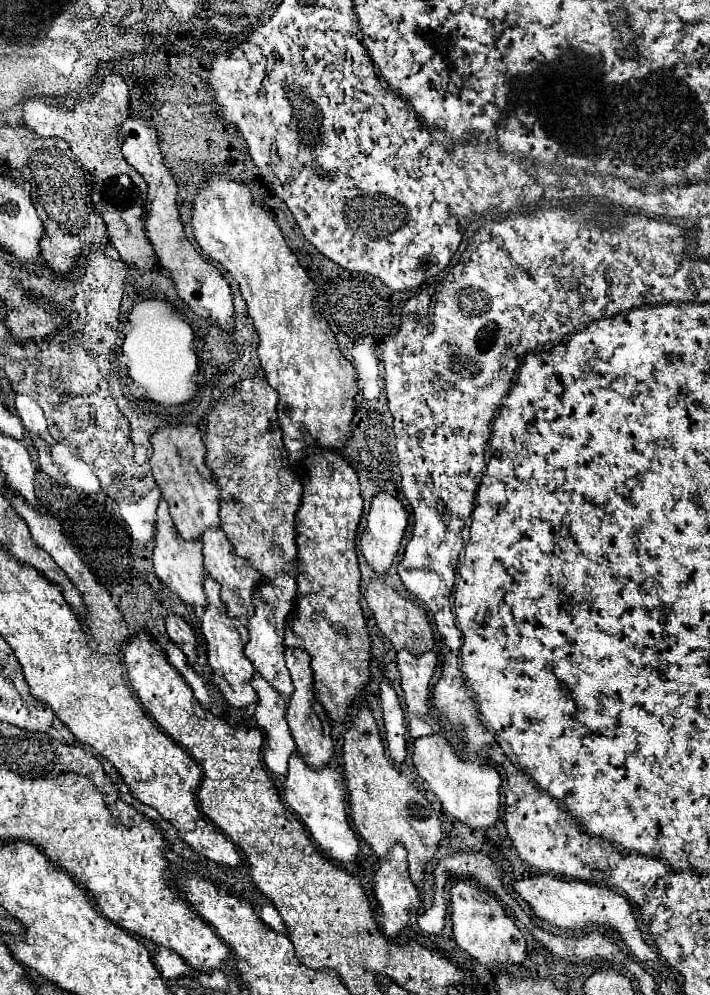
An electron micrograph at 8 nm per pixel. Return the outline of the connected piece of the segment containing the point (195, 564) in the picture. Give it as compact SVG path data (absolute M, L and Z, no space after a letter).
M165 499L159 501L157 507L157 525L155 525L155 549L153 549L153 569L157 573L157 577L173 591L179 595L179 599L183 599L185 603L191 605L205 605L205 595L203 595L203 577L205 577L205 569L203 569L203 555L201 555L203 543L197 539L181 539L181 535L177 533L171 517L169 517L169 509Z

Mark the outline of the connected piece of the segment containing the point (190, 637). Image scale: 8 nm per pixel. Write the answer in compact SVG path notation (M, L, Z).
M171 615L167 619L167 635L187 655L187 663L193 665L197 659L197 653L195 653L197 639L195 639L191 627L179 615Z

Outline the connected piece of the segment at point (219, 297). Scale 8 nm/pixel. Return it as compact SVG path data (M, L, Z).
M129 115L125 123L121 125L119 133L123 135L123 157L129 165L133 165L141 177L149 185L149 197L147 197L147 209L145 209L145 233L157 253L157 261L161 267L165 267L173 281L177 295L201 317L209 317L217 321L225 331L233 329L233 295L227 279L221 275L221 271L211 265L207 259L201 257L201 253L189 243L189 239L183 233L183 225L179 221L177 213L177 183L173 181L169 169L163 165L163 155L157 145L157 131L139 115Z

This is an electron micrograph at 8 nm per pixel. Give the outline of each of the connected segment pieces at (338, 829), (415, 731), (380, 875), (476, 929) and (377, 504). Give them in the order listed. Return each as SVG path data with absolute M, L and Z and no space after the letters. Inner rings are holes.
M295 751L289 757L289 771L287 771L285 789L283 789L283 803L299 815L299 819L305 823L311 837L319 843L321 851L327 857L337 859L341 863L355 861L355 857L359 853L359 843L347 821L345 785L343 785L343 775L337 769L333 769L329 765L325 765L321 769L313 769L309 765L305 765L303 759L299 757L299 753Z
M411 651L397 653L397 667L401 673L401 689L407 705L409 735L413 739L441 731L439 721L429 705L429 683L437 665L437 653L429 651L415 655Z
M401 843L393 845L389 849L389 855L387 859L381 861L381 865L375 869L375 875L373 875L373 889L375 889L375 899L379 903L379 913L377 913L377 923L381 927L381 931L387 935L387 937L397 937L399 931L407 925L411 913L415 913L421 905L419 901L419 895L417 895L417 889L415 885L411 883L409 879L409 873L407 873L407 851L405 847L401 847Z
M461 879L451 887L451 923L457 945L495 975L500 972L499 963L515 965L525 959L525 937L505 913L501 901L497 901L495 895L489 895L489 891L471 885L469 879Z
M381 491L373 497L373 503L371 503L371 509L369 509L369 515L367 515L367 525L365 525L363 533L359 535L359 545L361 545L363 557L373 567L375 573L379 573L379 575L385 573L389 569L389 565L393 563L393 559L397 555L397 549L399 549L399 543L405 535L407 517L409 515L407 515L403 503L395 495Z

